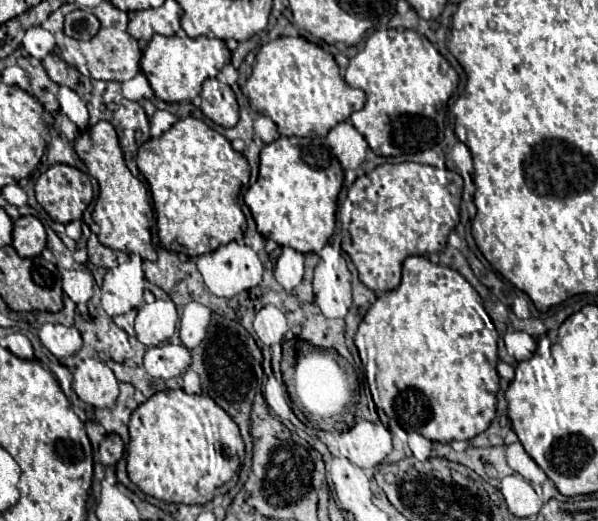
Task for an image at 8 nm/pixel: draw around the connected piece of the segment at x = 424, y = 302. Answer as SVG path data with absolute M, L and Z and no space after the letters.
M408 257L402 265L402 283L396 289L378 297L378 301L364 315L354 339L376 407L384 409L384 413L390 419L394 419L404 431L416 431L416 433L424 435L426 439L438 441L438 443L450 443L450 441L456 441L456 439L472 439L478 433L486 431L488 425L492 423L494 415L496 415L496 391L498 391L498 381L500 381L500 377L496 373L498 333L496 333L492 321L488 321L490 325L486 323L486 317L488 317L488 313L482 307L480 295L474 291L474 287L458 271L444 267L444 265L434 265L426 257Z

